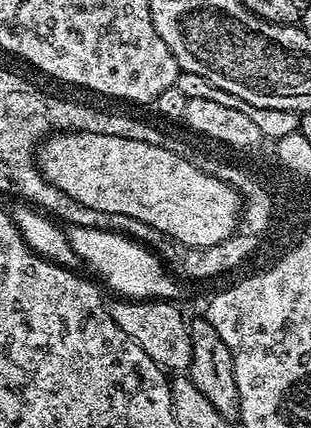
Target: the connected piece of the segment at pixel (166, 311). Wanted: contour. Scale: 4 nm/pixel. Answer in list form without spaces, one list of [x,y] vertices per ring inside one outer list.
[[[116,299],[108,305],[108,313],[158,363],[161,369],[171,371],[171,369],[180,369],[176,371],[187,370],[192,354],[192,331],[189,322],[184,322],[184,317],[180,314],[179,304],[171,300],[127,300]]]

